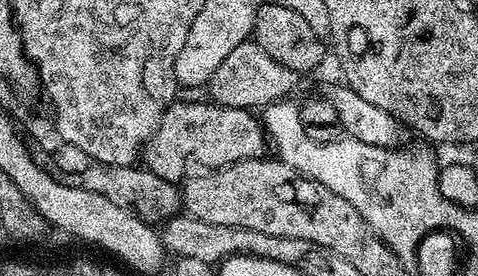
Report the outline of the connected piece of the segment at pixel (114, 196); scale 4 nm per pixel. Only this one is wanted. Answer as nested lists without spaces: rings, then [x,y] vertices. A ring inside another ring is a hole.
[[[92,164],[82,176],[70,176],[64,172],[58,173],[60,182],[65,186],[77,186],[92,190],[114,202],[117,206],[129,209],[148,222],[166,222],[181,212],[181,192],[172,181],[165,180],[147,170],[146,167],[131,165],[109,166],[108,164]]]

